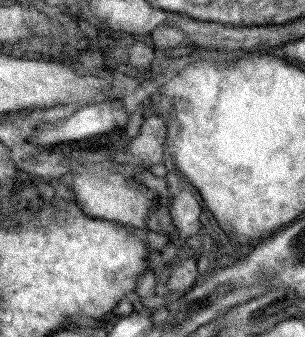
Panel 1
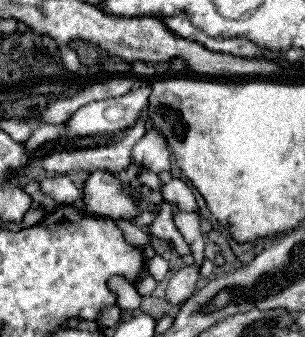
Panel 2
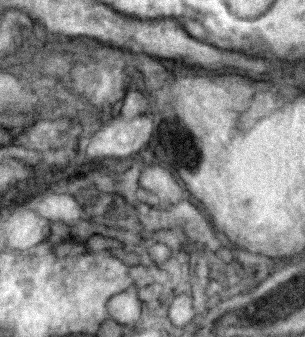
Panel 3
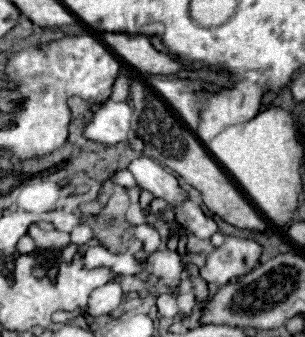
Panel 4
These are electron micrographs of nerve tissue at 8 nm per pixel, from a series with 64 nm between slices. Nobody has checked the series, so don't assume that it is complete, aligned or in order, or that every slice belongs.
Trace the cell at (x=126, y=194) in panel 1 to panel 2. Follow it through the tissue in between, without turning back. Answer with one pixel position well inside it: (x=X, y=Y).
(x=103, y=193)

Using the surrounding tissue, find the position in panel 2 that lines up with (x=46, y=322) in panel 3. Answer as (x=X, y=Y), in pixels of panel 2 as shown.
(x=43, y=305)

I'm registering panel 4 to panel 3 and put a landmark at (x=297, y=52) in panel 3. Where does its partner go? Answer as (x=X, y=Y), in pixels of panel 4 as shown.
(x=262, y=59)

